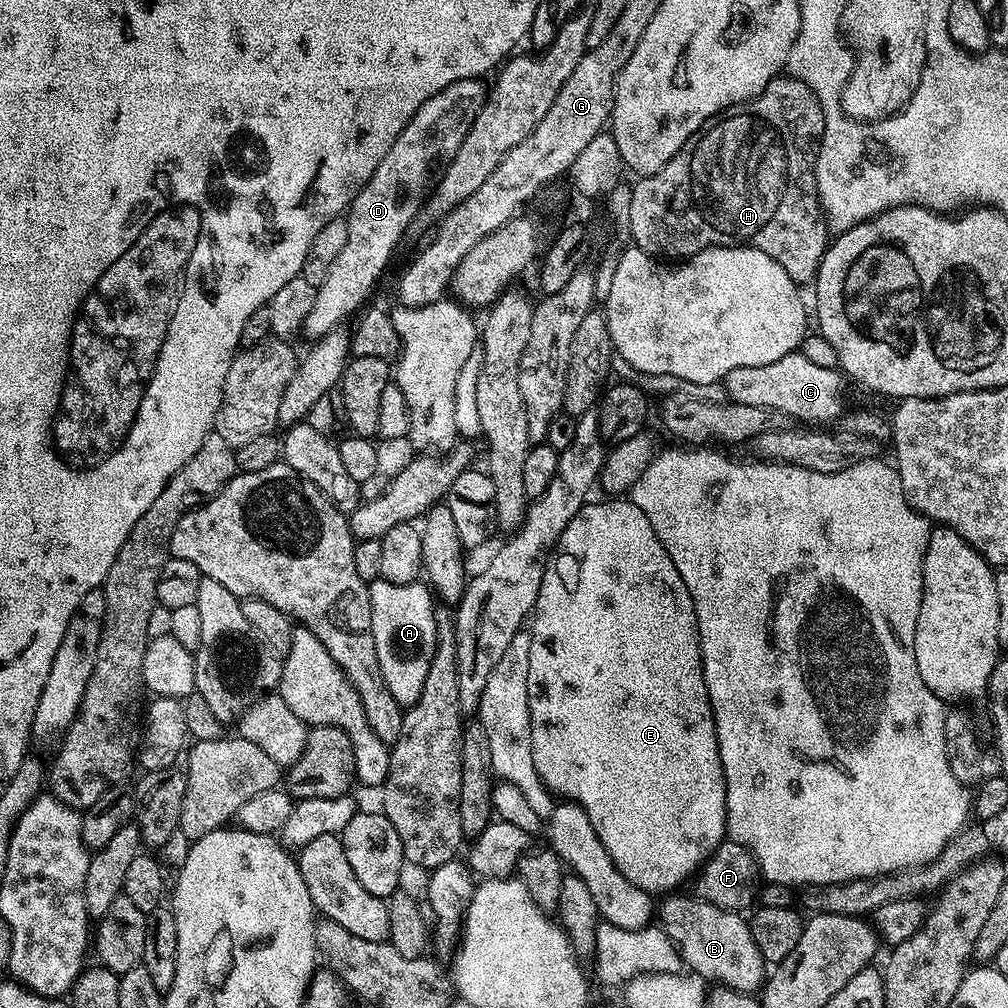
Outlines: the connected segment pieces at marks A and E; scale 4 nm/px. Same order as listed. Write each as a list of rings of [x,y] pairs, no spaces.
[[[386,579],[369,583],[370,626],[374,634],[374,654],[378,654],[378,670],[386,682],[386,690],[394,694],[394,702],[407,706],[418,702],[430,658],[436,649],[436,609],[433,593],[424,582],[395,584]]]
[[[600,498],[597,504],[593,502],[585,503],[583,508],[578,510],[578,514],[574,514],[574,518],[570,518],[570,526],[566,526],[566,530],[562,534],[562,538],[556,543],[556,550],[552,554],[551,560],[544,568],[544,577],[542,578],[542,586],[538,590],[538,598],[536,599],[535,609],[530,617],[530,642],[528,677],[526,678],[526,686],[528,687],[529,698],[529,714],[530,714],[530,739],[533,742],[533,760],[534,767],[538,772],[538,778],[544,783],[553,797],[563,798],[565,801],[572,801],[582,808],[589,815],[590,823],[594,826],[594,831],[601,839],[602,845],[610,854],[610,858],[616,863],[618,870],[626,876],[634,884],[642,890],[651,894],[668,894],[676,888],[688,875],[691,877],[708,859],[714,849],[723,844],[726,839],[726,802],[724,801],[724,771],[722,770],[722,762],[718,754],[718,738],[716,737],[716,727],[714,726],[714,718],[712,717],[712,707],[710,706],[710,698],[706,690],[706,678],[704,677],[704,663],[702,662],[702,654],[700,653],[700,635],[698,634],[698,626],[696,625],[696,615],[694,614],[694,602],[690,598],[690,590],[686,590],[686,582],[682,582],[682,574],[678,574],[678,566],[674,566],[674,562],[670,562],[670,554],[666,554],[666,550],[662,546],[662,542],[658,542],[658,534],[654,534],[654,526],[650,526],[650,522],[646,519],[646,514],[642,514],[642,510],[638,510],[638,506],[632,503],[628,498]]]

